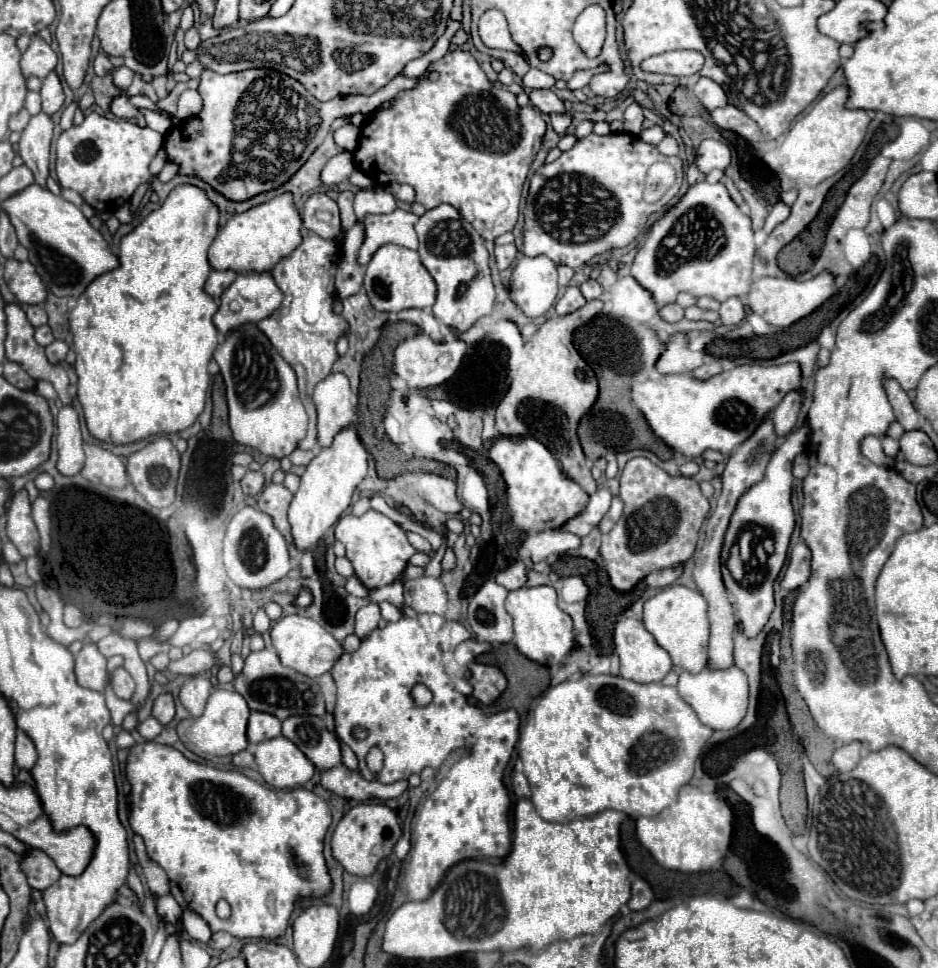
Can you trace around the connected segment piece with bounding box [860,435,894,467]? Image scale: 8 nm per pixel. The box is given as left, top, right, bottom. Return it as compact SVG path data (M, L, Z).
M874 435L864 437L860 449L862 449L862 455L868 457L868 459L870 459L872 463L876 463L876 465L882 465L882 467L892 467L892 465L894 465L894 459L890 459L890 457L884 455L880 439L874 437Z

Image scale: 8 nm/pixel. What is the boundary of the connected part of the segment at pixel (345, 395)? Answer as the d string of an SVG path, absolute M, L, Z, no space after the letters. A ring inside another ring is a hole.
M330 373L314 389L314 405L318 411L318 443L328 447L334 435L354 421L350 403L350 383L344 373Z

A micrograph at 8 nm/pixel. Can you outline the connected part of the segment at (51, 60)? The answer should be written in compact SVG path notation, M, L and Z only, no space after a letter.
M32 35L30 37L30 47L22 53L22 59L20 59L24 79L30 79L30 77L46 79L46 75L50 71L54 71L56 63L58 63L58 57L50 49L50 45L42 37Z

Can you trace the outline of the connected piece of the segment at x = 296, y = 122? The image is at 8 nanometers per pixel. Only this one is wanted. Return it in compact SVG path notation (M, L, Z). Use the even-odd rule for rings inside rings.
M210 69L202 71L202 81L198 93L204 99L204 107L198 115L180 121L164 135L164 151L166 161L176 163L178 175L194 175L200 181L208 183L216 193L224 195L230 201L248 201L260 193L282 187L294 173L310 159L310 155L320 147L324 137L330 133L330 125L336 117L352 115L352 113L372 113L380 103L394 99L402 91L410 91L420 83L418 79L410 79L404 75L394 77L386 87L378 89L374 95L348 95L336 97L332 101L318 101L308 95L302 83L296 79L272 71L272 69L248 69L238 73L220 75Z

